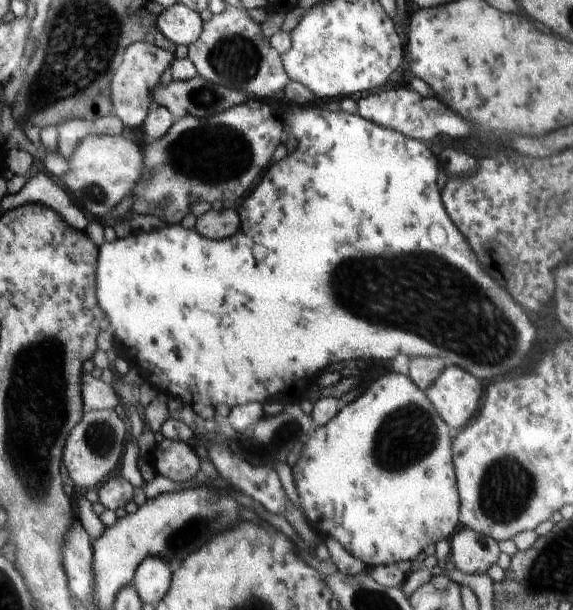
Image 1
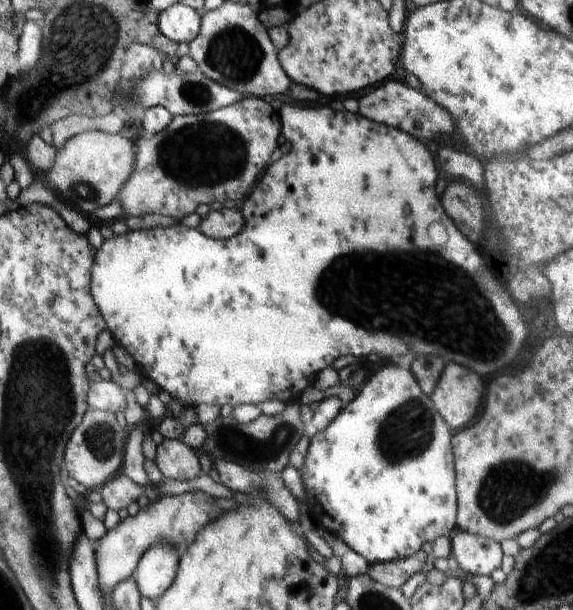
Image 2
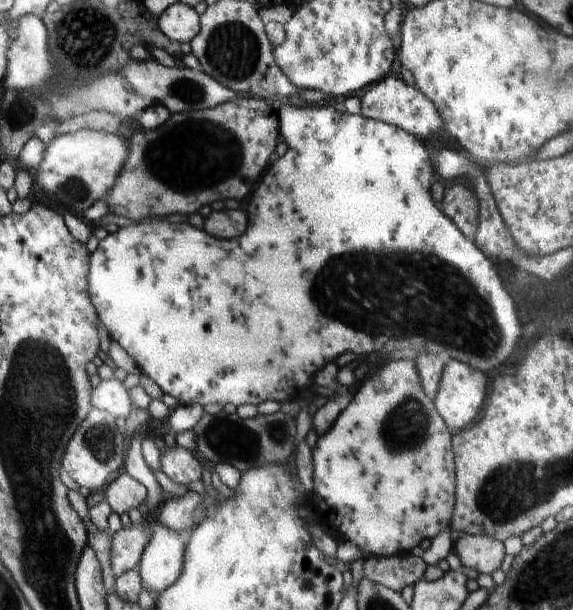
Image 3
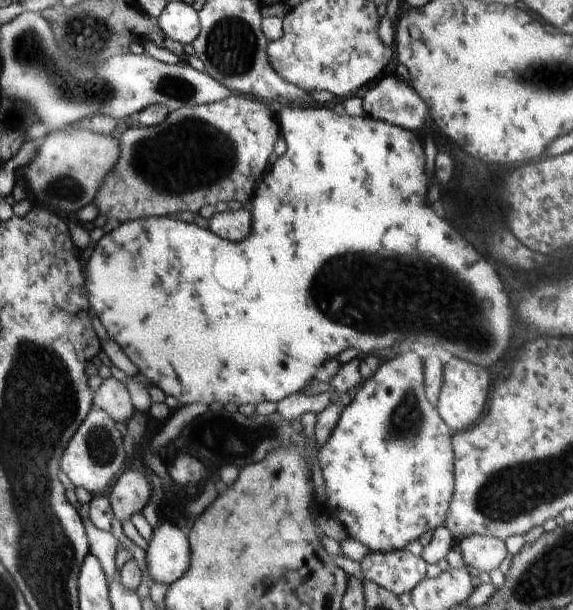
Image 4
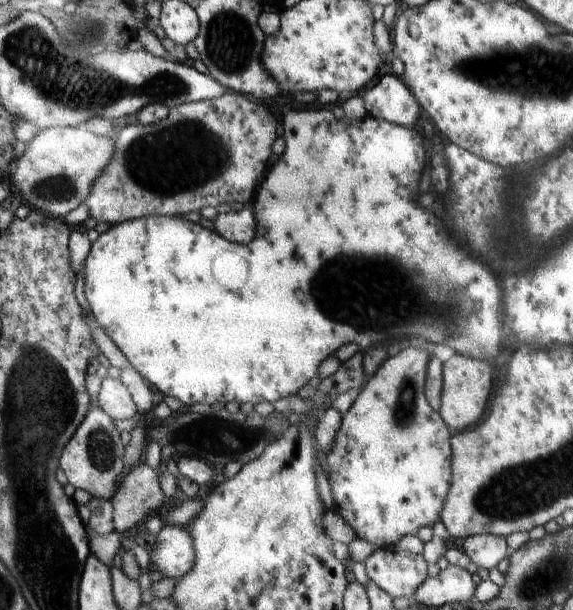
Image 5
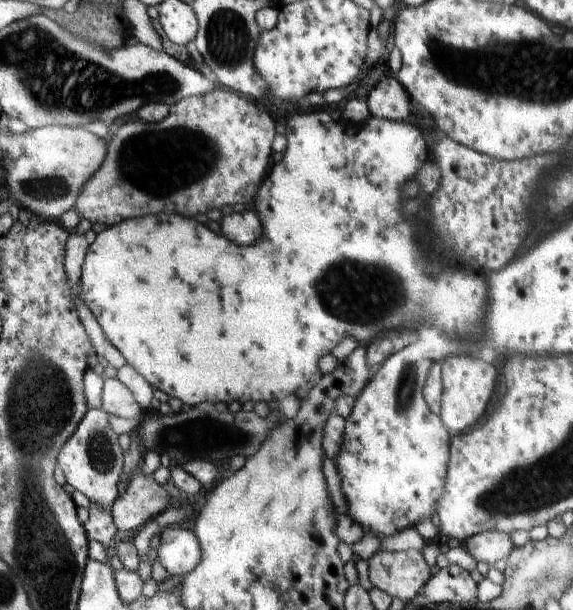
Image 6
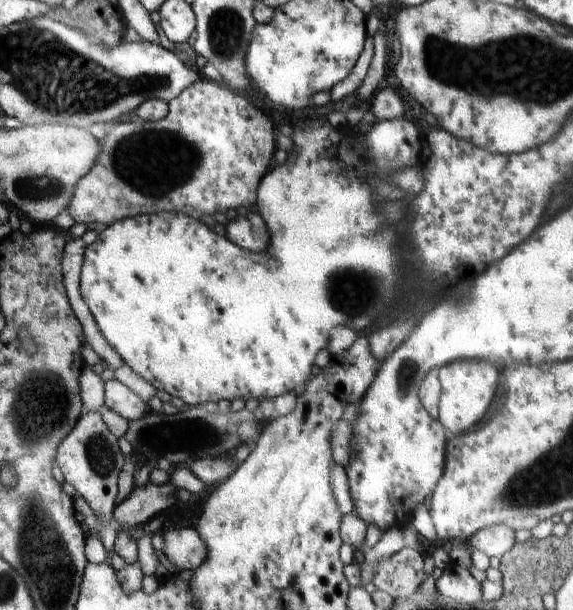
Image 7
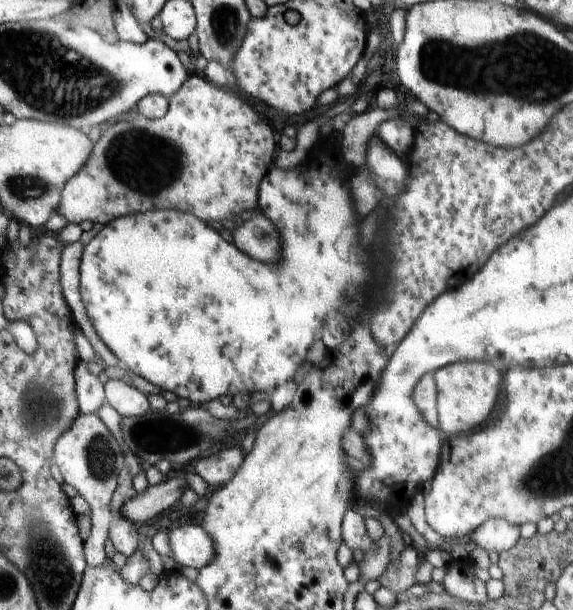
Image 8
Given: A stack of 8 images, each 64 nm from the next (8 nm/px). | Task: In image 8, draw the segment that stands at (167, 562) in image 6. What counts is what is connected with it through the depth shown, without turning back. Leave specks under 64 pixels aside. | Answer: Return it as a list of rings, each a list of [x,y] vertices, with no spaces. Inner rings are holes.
[[[202,525],[183,526],[168,535],[173,558],[181,566],[192,566],[200,570],[214,559],[212,540]]]

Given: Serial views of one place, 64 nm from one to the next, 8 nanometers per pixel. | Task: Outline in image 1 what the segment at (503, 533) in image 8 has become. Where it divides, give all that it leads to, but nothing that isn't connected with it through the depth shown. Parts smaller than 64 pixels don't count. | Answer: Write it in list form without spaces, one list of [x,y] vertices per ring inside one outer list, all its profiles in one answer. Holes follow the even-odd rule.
[[[463,527],[450,541],[450,559],[464,574],[486,574],[498,562],[498,542]]]

